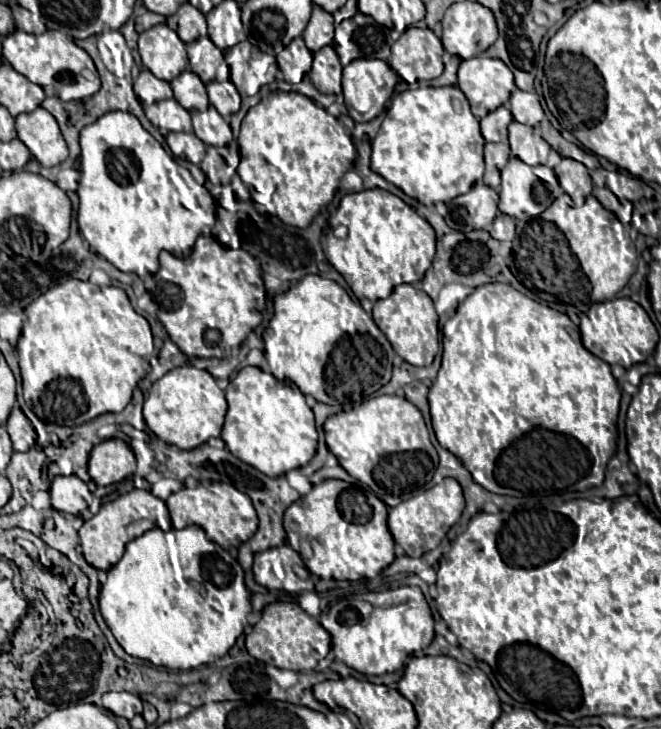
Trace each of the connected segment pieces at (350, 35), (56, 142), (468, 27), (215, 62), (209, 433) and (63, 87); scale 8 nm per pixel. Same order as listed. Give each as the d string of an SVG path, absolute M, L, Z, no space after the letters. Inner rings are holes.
M357 13L335 27L333 49L337 51L341 65L347 65L359 57L385 61L391 53L391 43L393 41L385 27L375 23L373 17Z
M43 107L17 115L17 135L43 167L55 167L69 155L55 117Z
M475 1L453 3L443 17L443 47L451 55L471 59L489 49L497 39L493 13Z
M201 37L187 45L191 71L203 79L203 83L216 80L227 81L230 77L229 67L225 63L224 51L215 47L209 37Z
M183 365L171 369L161 379L157 379L143 403L143 417L147 427L165 443L179 449L195 449L211 437L219 437L223 429L223 419L227 413L225 393L219 389L217 381L203 369L193 365Z
M15 31L3 37L3 57L13 65L15 71L33 83L53 87L53 95L57 95L61 101L87 101L101 89L101 79L93 59L63 31L45 31L41 35Z

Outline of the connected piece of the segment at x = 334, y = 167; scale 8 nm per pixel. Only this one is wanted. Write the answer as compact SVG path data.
M285 91L271 93L247 111L241 123L239 149L237 173L249 189L256 210L262 215L277 215L293 227L307 227L319 209L333 201L339 179L351 169L356 152L349 133L336 117L309 97Z

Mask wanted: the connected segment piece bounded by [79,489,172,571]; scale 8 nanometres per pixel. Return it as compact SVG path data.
M133 489L121 497L117 497L111 503L105 503L97 515L93 515L89 521L83 523L79 529L83 557L87 563L91 563L95 569L107 571L111 569L125 551L125 545L133 541L135 537L143 535L145 531L159 527L167 532L172 529L172 523L166 503L155 497L149 490Z

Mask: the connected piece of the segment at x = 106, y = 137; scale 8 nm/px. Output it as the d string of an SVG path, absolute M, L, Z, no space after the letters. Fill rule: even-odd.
M111 111L81 131L81 181L77 195L79 231L89 241L91 249L113 263L119 271L137 273L141 279L157 273L159 251L165 249L177 257L187 257L195 239L201 234L211 233L217 221L216 201L210 192L198 185L189 170L181 167L141 127L135 115L123 111Z

